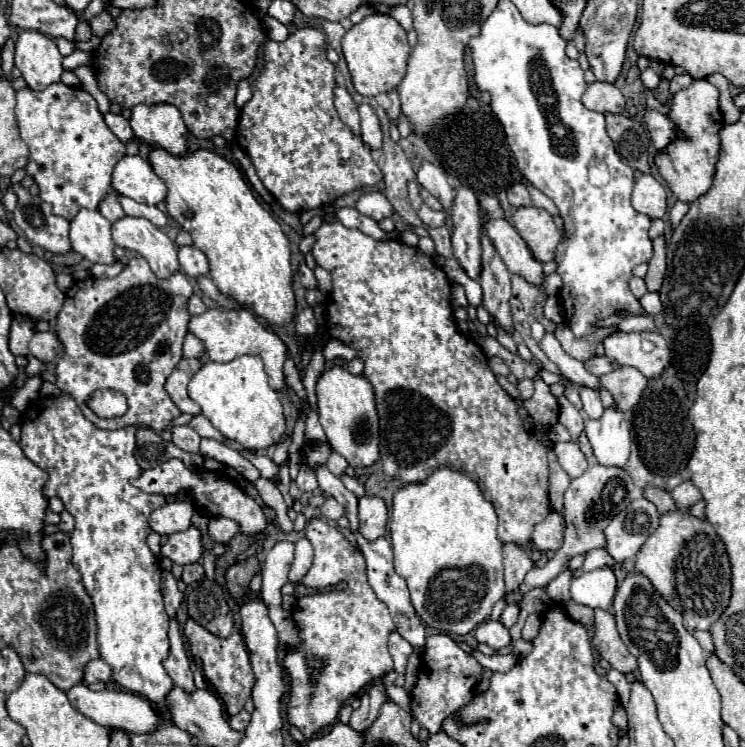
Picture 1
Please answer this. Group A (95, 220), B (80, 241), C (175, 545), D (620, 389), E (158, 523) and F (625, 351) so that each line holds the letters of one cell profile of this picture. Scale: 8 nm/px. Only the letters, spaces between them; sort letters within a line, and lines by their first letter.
A B
C
D
E
F

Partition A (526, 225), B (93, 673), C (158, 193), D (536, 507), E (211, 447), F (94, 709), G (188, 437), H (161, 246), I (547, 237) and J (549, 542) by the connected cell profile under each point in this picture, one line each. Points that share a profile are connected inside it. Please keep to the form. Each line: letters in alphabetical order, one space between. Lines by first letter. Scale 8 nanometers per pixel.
A I
B
C
D
E
F
G
H
J

